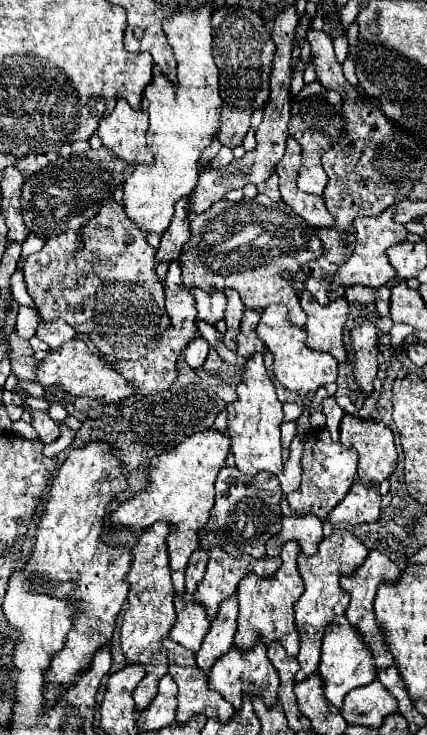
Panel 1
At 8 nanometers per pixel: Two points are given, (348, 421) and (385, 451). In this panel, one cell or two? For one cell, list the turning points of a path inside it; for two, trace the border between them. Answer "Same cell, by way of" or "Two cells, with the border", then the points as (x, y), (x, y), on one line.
Same cell, by way of (377, 444)

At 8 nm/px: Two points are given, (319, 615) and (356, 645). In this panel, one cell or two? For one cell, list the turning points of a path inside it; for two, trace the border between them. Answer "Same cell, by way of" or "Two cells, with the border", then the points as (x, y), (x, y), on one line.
Two cells, with the border (318, 672), (321, 645), (323, 637), (326, 635), (327, 627), (333, 622), (335, 617), (345, 614)

